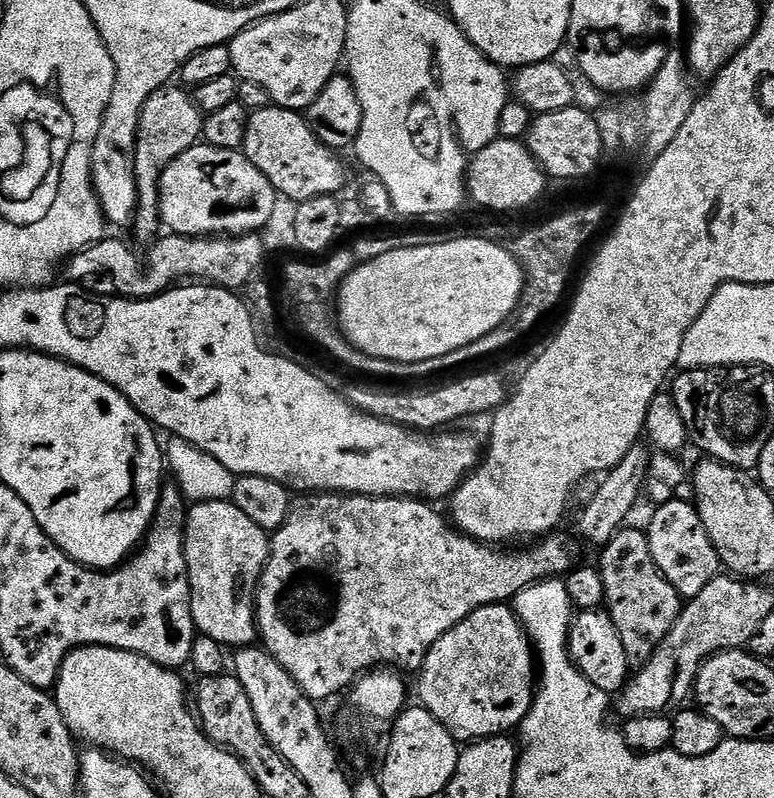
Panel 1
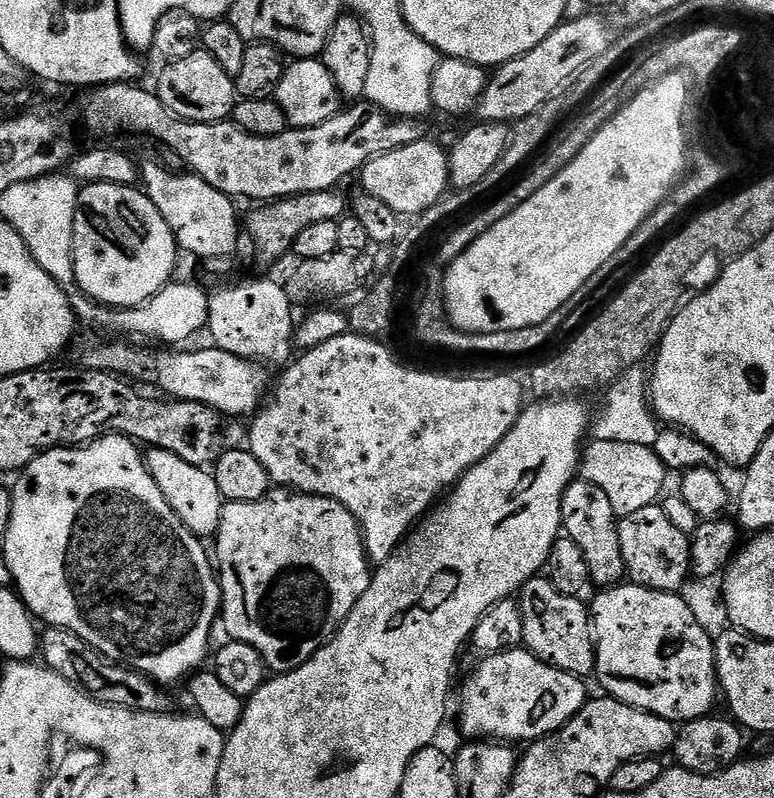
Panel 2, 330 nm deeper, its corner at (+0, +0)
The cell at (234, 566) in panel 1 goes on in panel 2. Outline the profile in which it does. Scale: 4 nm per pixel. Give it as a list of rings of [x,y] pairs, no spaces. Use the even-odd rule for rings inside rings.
[[[148,448],[146,463],[154,482],[158,482],[158,490],[162,490],[162,498],[166,498],[166,502],[170,502],[170,510],[174,510],[174,514],[178,514],[181,522],[195,536],[215,537],[220,528],[222,510],[226,503],[223,494],[218,490],[215,475],[201,465],[186,462],[174,454],[170,454],[170,450],[161,448]]]

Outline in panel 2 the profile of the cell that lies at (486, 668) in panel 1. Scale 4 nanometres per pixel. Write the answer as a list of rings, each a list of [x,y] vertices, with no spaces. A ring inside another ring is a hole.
[[[523,646],[510,648],[507,652],[497,652],[494,656],[484,656],[481,661],[469,674],[468,681],[460,692],[460,728],[468,738],[479,738],[484,742],[540,740],[570,722],[570,718],[577,716],[590,699],[590,693],[584,689],[585,681],[581,677],[560,672]]]

